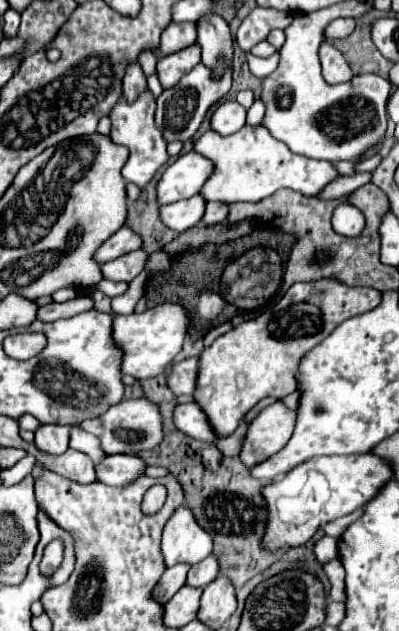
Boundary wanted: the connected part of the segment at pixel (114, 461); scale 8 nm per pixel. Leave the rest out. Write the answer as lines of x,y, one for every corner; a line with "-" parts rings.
110,455
96,467
96,475
100,483
114,487
128,487
136,479
144,477
146,467
148,465
138,455

